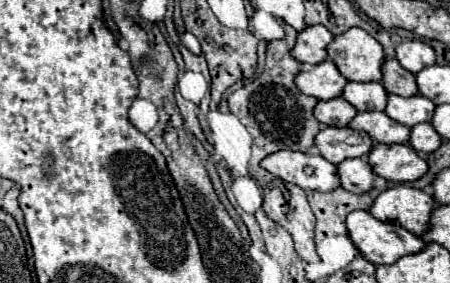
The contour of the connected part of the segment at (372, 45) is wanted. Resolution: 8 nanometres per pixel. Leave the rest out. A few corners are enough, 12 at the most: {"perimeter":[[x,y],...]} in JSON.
{"perimeter":[[365,30],[327,52],[347,80],[381,82],[385,52]]}

